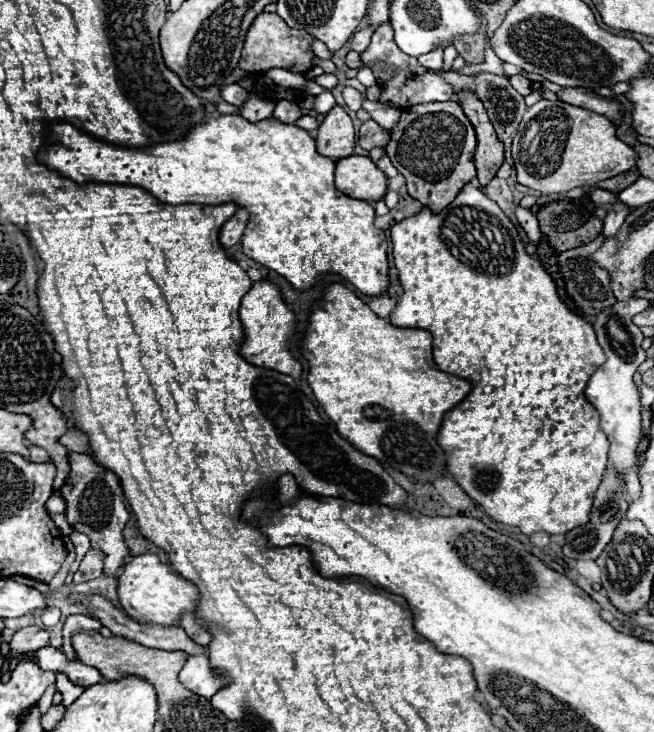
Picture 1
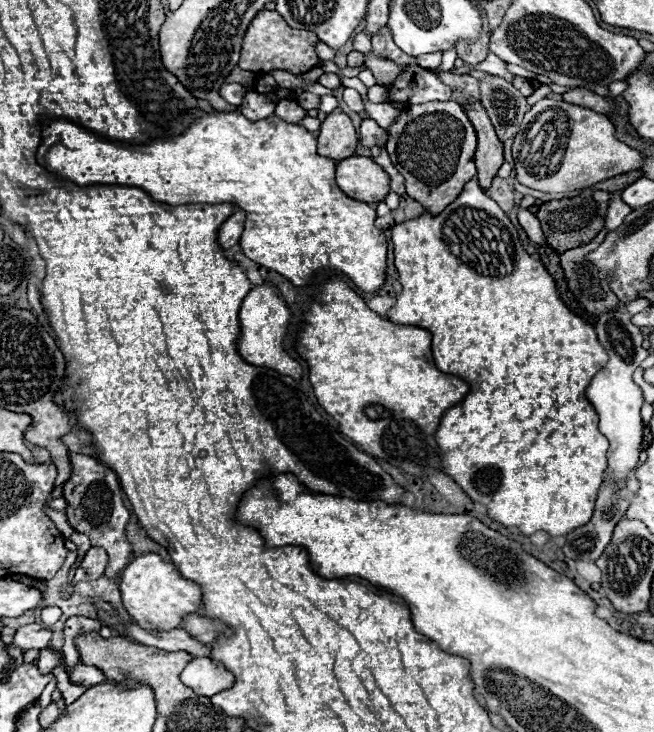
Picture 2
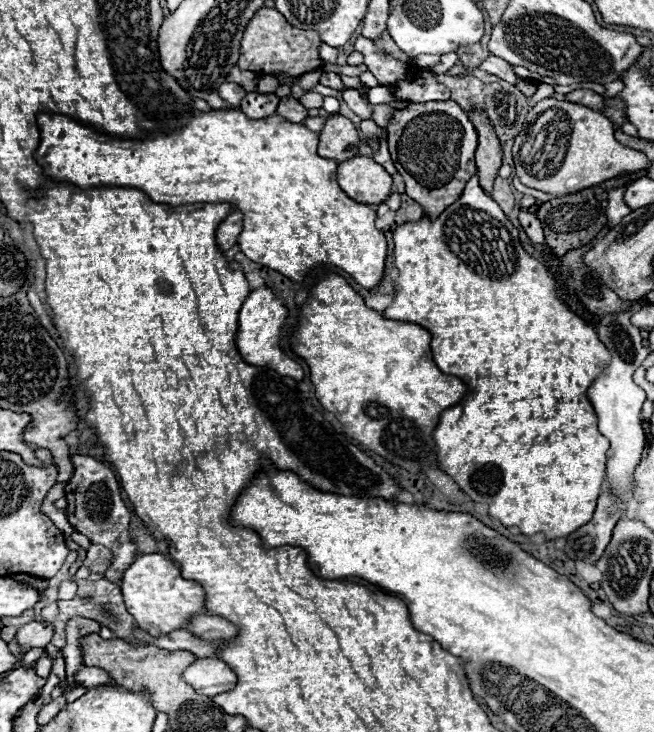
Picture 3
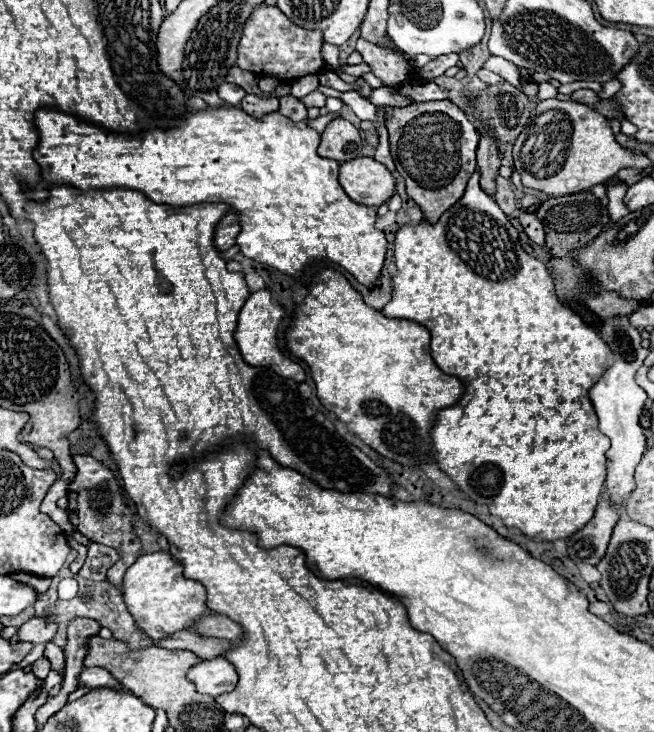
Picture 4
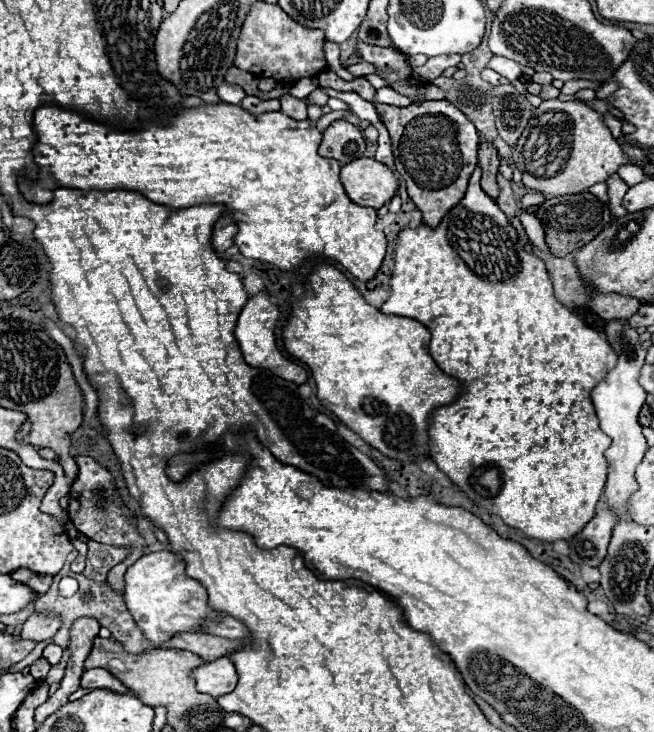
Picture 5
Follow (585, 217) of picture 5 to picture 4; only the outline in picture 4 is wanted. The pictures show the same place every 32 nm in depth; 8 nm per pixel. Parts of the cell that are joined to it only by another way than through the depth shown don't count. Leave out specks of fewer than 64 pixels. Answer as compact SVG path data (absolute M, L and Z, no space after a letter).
M578 192L578 194L550 198L540 204L540 208L536 210L536 216L546 230L546 246L550 248L552 256L558 256L558 258L564 258L572 250L586 246L610 224L606 206L602 206L602 202L592 192Z

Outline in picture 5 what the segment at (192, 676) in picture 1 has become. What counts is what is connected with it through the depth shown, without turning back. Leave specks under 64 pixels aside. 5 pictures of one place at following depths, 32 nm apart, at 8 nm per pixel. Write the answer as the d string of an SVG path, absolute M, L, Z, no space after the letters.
M218 658L214 662L206 662L204 666L196 668L192 672L192 676L196 680L196 688L214 698L230 694L238 680L236 668L228 658Z

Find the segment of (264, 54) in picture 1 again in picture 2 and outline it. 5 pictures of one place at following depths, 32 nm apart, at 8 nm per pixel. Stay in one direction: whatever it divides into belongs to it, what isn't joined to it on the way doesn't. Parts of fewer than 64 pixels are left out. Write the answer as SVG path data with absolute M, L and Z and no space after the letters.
M262 10L260 14L256 14L256 18L252 18L252 22L244 34L238 66L242 70L264 72L264 74L268 74L272 70L286 70L290 74L304 74L320 64L320 58L316 54L318 42L320 40L316 38L316 34L312 34L308 30L290 28L284 22L284 18L280 18L280 14L276 14L276 10Z

